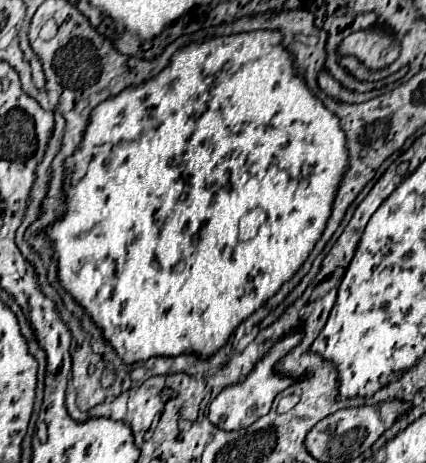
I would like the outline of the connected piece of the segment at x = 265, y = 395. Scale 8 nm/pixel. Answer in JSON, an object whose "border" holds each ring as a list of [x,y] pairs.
{"border":[[[288,333],[282,341],[278,341],[270,351],[268,355],[258,362],[254,371],[246,377],[246,381],[242,383],[236,383],[236,385],[230,385],[226,387],[212,403],[210,403],[210,421],[216,425],[216,427],[222,427],[224,431],[236,431],[236,429],[242,429],[242,427],[248,427],[252,425],[256,419],[260,419],[262,415],[266,415],[270,411],[272,401],[280,393],[284,391],[288,385],[292,385],[292,377],[284,377],[283,375],[276,374],[274,372],[274,366],[276,361],[286,355],[286,351],[290,351],[294,345],[298,345],[298,341],[302,339],[302,333]]]}

